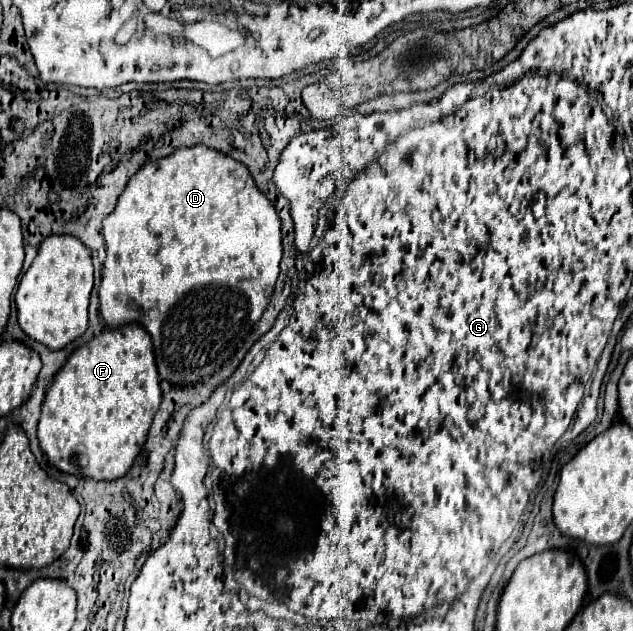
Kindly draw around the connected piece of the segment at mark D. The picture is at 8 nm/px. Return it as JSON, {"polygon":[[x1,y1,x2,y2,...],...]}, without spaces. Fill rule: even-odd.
{"polygon":[[191,146,191,148,177,148,171,156,167,156,167,158,161,158,161,160,157,160,157,162,149,162,149,164,145,164,145,166,141,166,139,168,139,172,129,180,129,184,125,186,125,190,123,190,123,194,117,198,117,206,115,206,115,210,103,220,103,236,105,236,105,244,107,244,107,258,105,258,105,262,103,262,103,280,101,280,101,286,99,286,99,300,101,300,101,316,103,316,103,320,105,320,105,324,109,326,109,328,117,328,117,326,123,326,123,324,127,324,127,322,139,322,139,324,143,324,145,328,147,328,147,332,151,334,151,338,153,338,153,348,155,348,155,362,157,362,157,370,159,370,159,376,161,376,161,380,167,380,167,382,171,382,171,384,193,384,193,382,197,382,197,380,201,380,201,378,207,378,207,376,211,376,215,370,219,370,221,368,221,364,223,362,227,362,229,358,231,358,231,354,237,350,237,346,243,342,243,338,251,332,251,328,257,324,257,320,261,318,261,314,263,314,263,310,267,308,267,304,269,304,269,298,271,298,271,294,273,294,273,288,275,288,275,280,277,280,277,276,279,276,279,262,281,262,281,254,283,254,283,248,281,248,281,220,279,220,279,216,277,216,277,212,275,212,275,208,273,208,273,204,259,192,259,188,255,186,255,182,253,182,253,178,251,178,251,174,249,174,249,170,241,164,241,162,237,162,237,160,233,160,233,158,229,158,227,154,221,154,221,152,217,152,217,150,213,150,213,148,207,148,207,146],[149,310,153,310,153,316,157,316,157,318,147,318,147,312]]}

